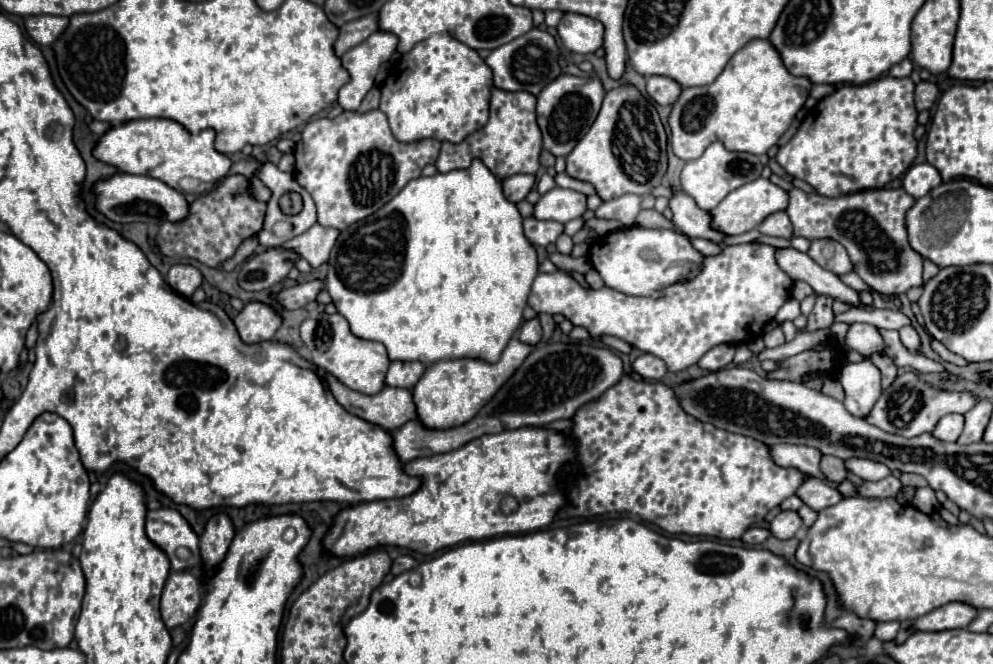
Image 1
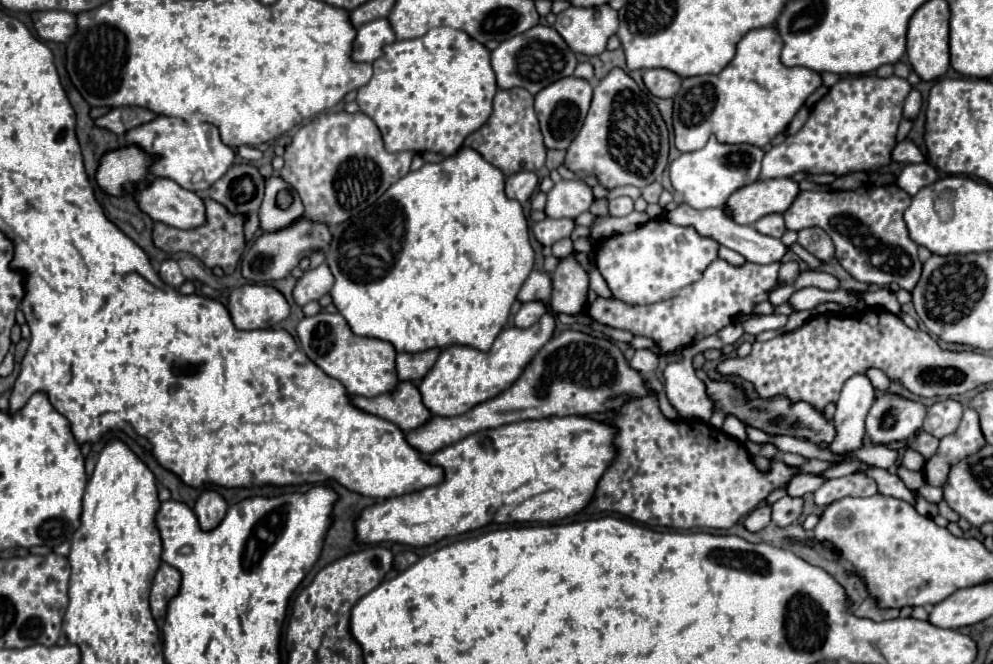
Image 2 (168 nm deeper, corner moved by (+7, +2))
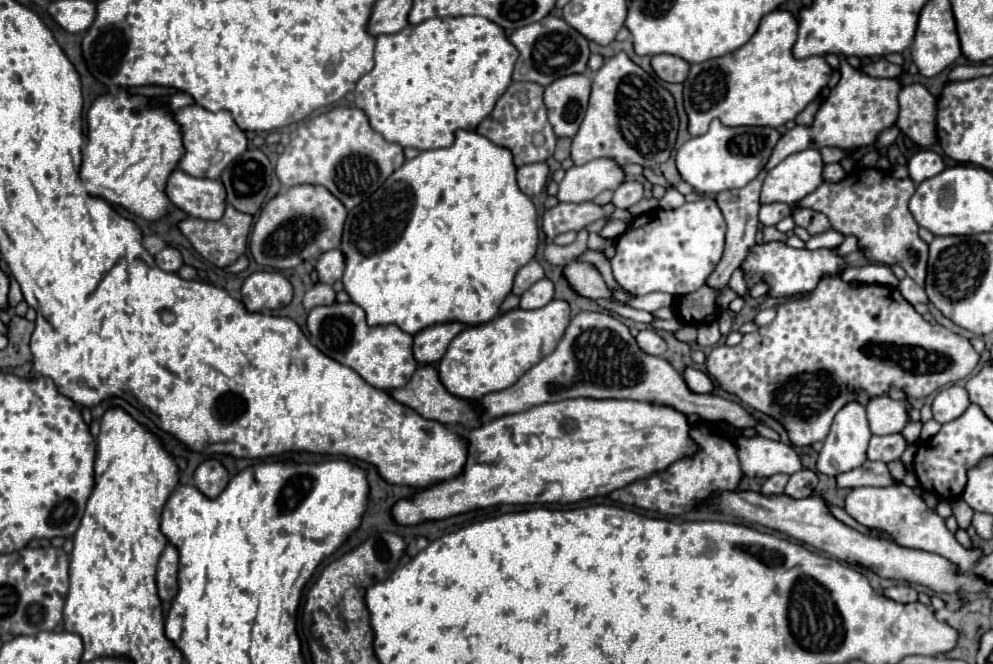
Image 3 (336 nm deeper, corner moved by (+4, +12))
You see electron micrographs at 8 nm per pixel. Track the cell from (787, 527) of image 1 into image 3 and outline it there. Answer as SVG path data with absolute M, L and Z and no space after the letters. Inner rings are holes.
M800 470L790 476L790 482L786 484L786 494L792 498L806 498L814 492L818 484L818 476L814 470Z

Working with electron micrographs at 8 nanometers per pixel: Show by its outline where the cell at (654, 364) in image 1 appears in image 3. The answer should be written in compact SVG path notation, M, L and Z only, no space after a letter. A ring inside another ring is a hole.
M642 328L636 336L638 340L638 346L648 352L648 354L654 354L654 356L662 356L666 352L666 342L664 338L654 330L654 328Z

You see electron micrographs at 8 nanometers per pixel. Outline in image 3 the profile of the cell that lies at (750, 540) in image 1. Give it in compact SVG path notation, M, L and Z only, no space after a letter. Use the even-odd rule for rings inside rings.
M774 474L774 476L766 478L766 482L762 484L762 494L766 494L766 496L770 496L770 494L782 494L788 478L790 478L788 474Z

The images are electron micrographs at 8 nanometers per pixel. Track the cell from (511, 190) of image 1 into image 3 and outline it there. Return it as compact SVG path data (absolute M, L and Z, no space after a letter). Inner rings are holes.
M538 162L538 164L526 164L518 168L518 186L524 194L536 196L544 190L546 180L548 180L548 164Z

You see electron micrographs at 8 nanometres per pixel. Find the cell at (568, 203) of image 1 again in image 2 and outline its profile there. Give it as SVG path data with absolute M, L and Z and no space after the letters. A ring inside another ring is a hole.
M561 180L547 194L545 214L549 218L577 218L593 204L593 192L581 180Z

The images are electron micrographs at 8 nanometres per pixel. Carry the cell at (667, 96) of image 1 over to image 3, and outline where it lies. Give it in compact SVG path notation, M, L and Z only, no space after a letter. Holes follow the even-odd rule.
M658 54L658 56L652 56L652 68L666 82L684 82L688 76L690 64L678 56Z

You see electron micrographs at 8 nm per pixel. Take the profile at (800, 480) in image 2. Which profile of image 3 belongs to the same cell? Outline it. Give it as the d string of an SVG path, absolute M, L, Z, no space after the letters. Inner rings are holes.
M850 402L848 406L844 406L836 414L836 418L832 422L832 428L830 428L830 434L824 440L824 448L820 450L816 470L822 472L822 474L828 474L828 476L838 476L842 472L848 472L848 470L854 470L854 468L862 466L866 462L866 450L868 450L870 436L872 436L872 432L868 428L866 408L862 404Z

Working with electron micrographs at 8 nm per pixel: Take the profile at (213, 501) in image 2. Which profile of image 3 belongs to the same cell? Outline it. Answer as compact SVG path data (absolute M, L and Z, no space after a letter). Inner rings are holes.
M216 458L204 460L194 472L194 486L208 498L216 498L228 486L228 480L228 470Z

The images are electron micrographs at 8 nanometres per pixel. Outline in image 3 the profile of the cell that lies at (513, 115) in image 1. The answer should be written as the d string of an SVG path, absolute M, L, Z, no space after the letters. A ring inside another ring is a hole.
M512 82L506 94L496 102L492 114L484 118L478 126L478 134L490 138L494 144L508 148L514 154L514 164L524 166L532 162L544 162L554 154L556 134L552 132L552 124L546 116L546 106L542 100L544 88L534 82ZM542 134L544 142L540 146L534 144L534 136Z

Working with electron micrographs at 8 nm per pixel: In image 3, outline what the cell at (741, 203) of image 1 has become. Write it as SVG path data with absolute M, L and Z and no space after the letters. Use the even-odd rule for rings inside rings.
M806 148L802 152L786 156L778 166L768 170L762 184L762 204L784 202L796 204L802 196L808 196L824 182L822 178L824 162L816 148Z

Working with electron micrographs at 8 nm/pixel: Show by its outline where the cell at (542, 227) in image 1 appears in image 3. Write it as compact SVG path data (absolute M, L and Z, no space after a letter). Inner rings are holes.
M560 202L558 206L550 208L542 216L542 228L548 238L554 238L568 230L582 230L588 224L606 218L614 212L614 204L608 202L604 206L598 206L594 202L582 202L582 204L566 204Z

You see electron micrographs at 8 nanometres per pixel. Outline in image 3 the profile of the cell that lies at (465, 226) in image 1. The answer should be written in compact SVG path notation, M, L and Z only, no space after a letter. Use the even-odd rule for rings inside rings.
M458 130L454 132L454 144L450 148L440 148L440 150L426 150L420 152L416 158L406 160L394 174L388 176L388 180L370 196L364 200L360 206L352 208L344 226L344 236L342 236L342 246L340 250L346 256L346 270L342 276L344 290L350 294L352 302L362 306L366 312L366 320L370 326L386 326L386 324L396 324L400 330L408 334L416 334L428 326L458 320L468 326L478 326L490 322L496 314L504 298L512 290L512 282L516 272L528 264L538 246L538 216L532 200L518 188L516 184L516 166L512 160L512 152L508 148L498 148L498 144L486 140L486 136L480 136L478 132L470 130Z

